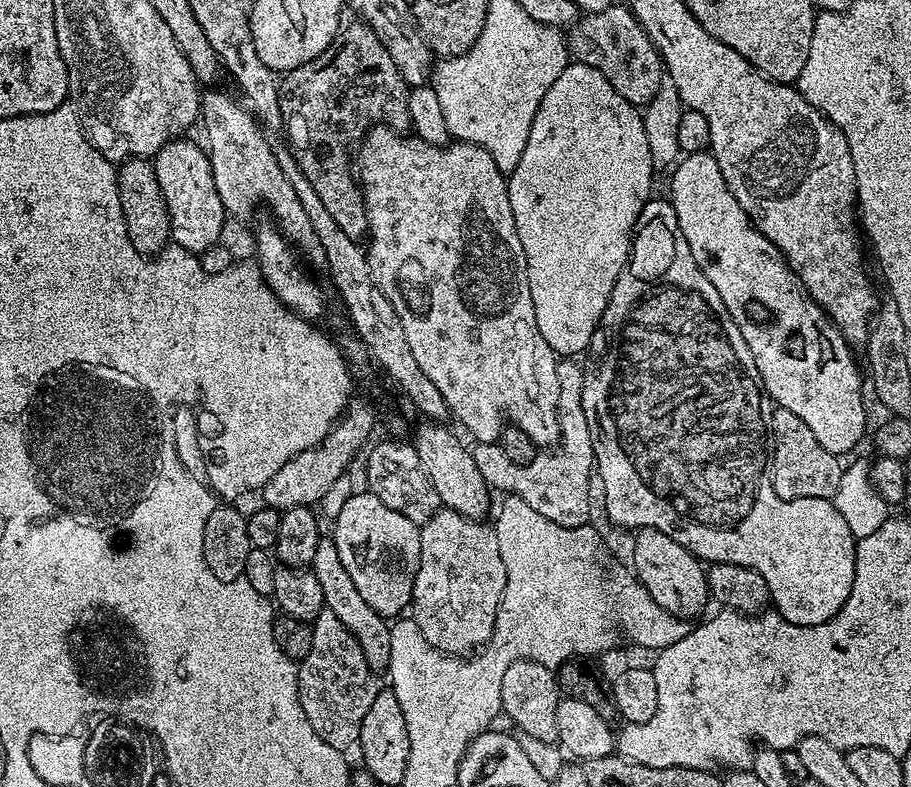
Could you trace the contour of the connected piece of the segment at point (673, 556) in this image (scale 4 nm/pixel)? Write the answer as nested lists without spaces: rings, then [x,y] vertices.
[[[642,528],[635,533],[632,540],[632,564],[634,575],[658,602],[662,610],[674,614],[680,620],[691,621],[707,604],[708,573],[705,565],[690,550],[686,550],[678,542],[671,540],[662,530]]]

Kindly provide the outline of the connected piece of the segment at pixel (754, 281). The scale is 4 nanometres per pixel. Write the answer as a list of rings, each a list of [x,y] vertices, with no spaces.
[[[711,151],[687,153],[671,172],[670,199],[674,214],[678,214],[678,226],[682,226],[686,237],[686,246],[690,246],[690,254],[694,254],[694,262],[698,262],[702,274],[718,290],[718,298],[726,302],[726,310],[730,310],[730,318],[734,318],[738,330],[742,330],[742,338],[746,338],[746,346],[754,354],[754,366],[758,366],[767,399],[775,407],[798,414],[826,450],[837,454],[850,451],[863,438],[868,424],[868,412],[864,409],[866,384],[860,381],[862,368],[856,365],[853,345],[801,288],[800,279],[784,261],[782,253],[752,225],[742,206],[738,206],[738,198],[730,194],[730,186],[726,186],[726,178],[722,178],[722,170],[718,170]]]

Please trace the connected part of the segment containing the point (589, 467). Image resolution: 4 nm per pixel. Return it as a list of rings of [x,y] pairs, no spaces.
[[[564,358],[557,363],[558,370],[558,426],[560,427],[559,445],[551,450],[537,451],[534,462],[529,464],[505,463],[504,468],[482,467],[482,478],[493,489],[508,488],[511,495],[520,496],[522,502],[528,503],[532,509],[538,510],[550,522],[558,522],[558,526],[573,528],[589,523],[593,518],[592,504],[588,501],[588,487],[594,484],[594,457],[592,455],[592,439],[590,438],[590,426],[586,422],[586,410],[582,410],[582,382],[584,381],[584,368],[576,365],[577,361],[572,358]]]

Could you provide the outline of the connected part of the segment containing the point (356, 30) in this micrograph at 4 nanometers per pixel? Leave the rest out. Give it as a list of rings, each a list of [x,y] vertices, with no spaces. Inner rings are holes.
[[[345,23],[332,39],[331,46],[322,50],[318,58],[310,58],[310,62],[302,62],[302,66],[279,77],[278,106],[282,110],[283,135],[288,135],[287,147],[302,174],[306,174],[306,182],[314,186],[322,206],[326,206],[326,210],[334,217],[335,224],[352,240],[360,242],[367,237],[368,219],[364,191],[354,171],[354,149],[368,133],[368,129],[375,125],[385,123],[395,132],[404,134],[411,129],[412,123],[408,105],[410,86],[402,74],[398,74],[398,66],[394,66],[378,34],[374,34],[368,24],[355,23]]]

